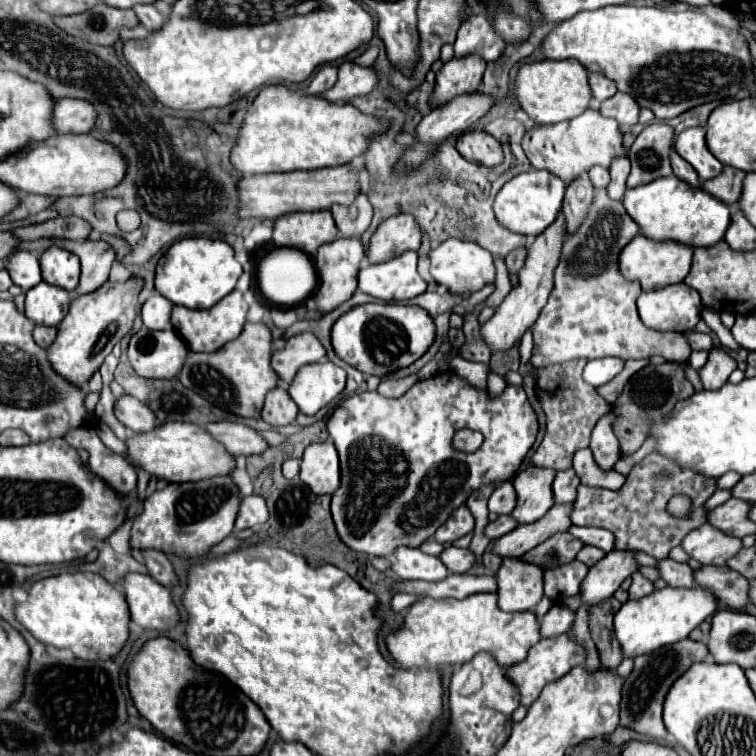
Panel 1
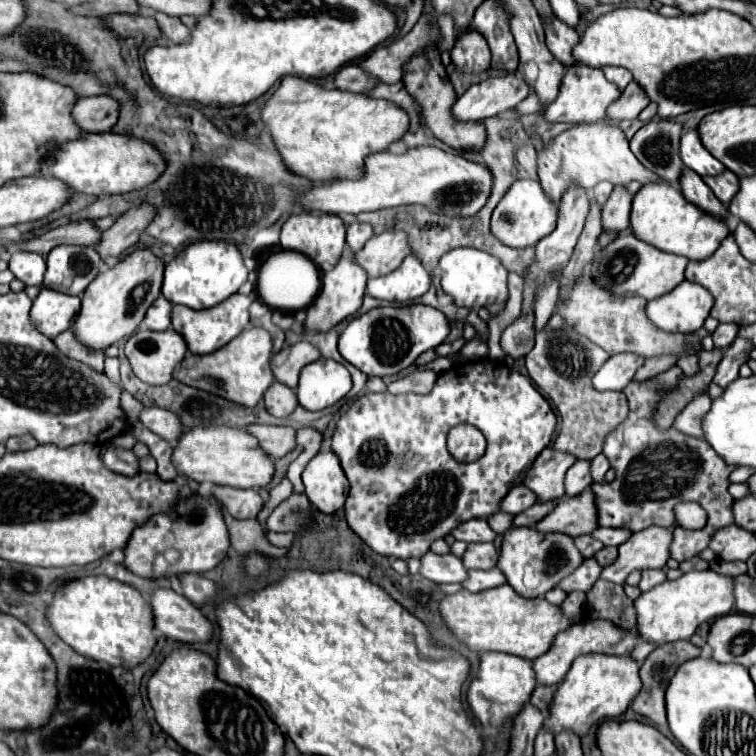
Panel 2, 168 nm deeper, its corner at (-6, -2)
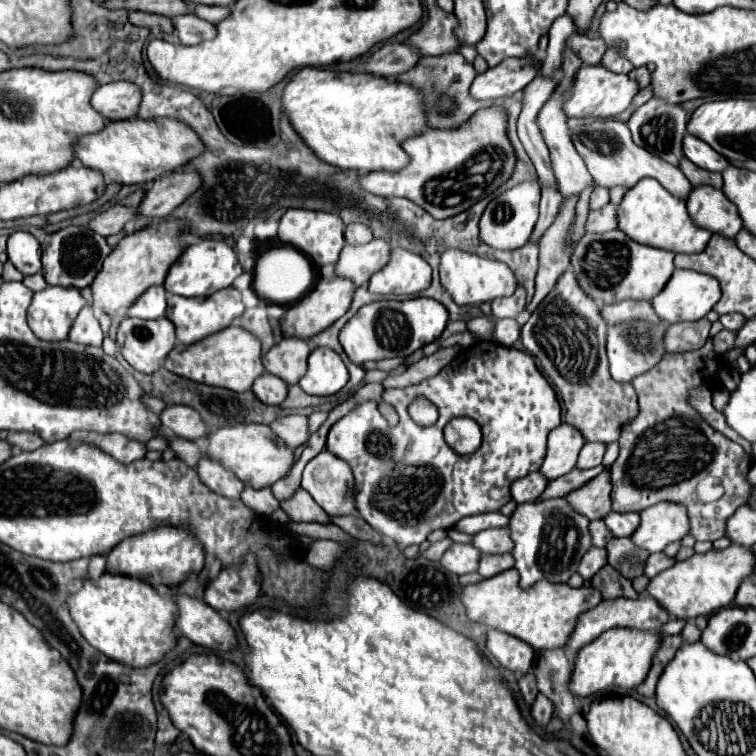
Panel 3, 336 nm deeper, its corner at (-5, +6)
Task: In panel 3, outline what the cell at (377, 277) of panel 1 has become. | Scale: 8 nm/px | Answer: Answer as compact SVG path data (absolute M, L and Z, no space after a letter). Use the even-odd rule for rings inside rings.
M394 248L390 252L388 264L370 278L368 290L372 294L412 296L426 290L430 282L432 268L424 258L404 248Z

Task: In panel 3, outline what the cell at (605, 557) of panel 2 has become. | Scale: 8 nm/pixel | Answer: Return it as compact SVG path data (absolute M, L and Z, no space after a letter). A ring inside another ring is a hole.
M614 538L608 542L606 550L608 550L608 564L616 568L622 576L632 580L644 574L644 564L650 552L638 548L630 538Z

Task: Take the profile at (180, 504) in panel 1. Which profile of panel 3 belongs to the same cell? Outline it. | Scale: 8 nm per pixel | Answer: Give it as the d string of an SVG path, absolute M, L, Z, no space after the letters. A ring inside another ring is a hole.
M162 526L148 530L140 536L126 538L106 556L106 572L110 574L126 574L132 578L140 578L148 584L168 584L178 586L190 574L200 574L204 568L204 550L202 544L192 536L186 528Z

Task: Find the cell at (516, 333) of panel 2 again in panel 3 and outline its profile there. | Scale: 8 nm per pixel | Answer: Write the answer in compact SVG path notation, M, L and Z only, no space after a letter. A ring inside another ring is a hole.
M578 196L568 198L560 204L558 216L552 222L552 226L544 232L540 238L540 266L536 276L536 294L530 302L530 310L534 310L544 296L556 286L558 276L564 274L570 266L570 254L568 254L568 228L572 228L572 220L576 220L576 204Z

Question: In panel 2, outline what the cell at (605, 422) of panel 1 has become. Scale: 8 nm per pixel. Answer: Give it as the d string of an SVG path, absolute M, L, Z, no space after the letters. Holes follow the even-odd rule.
M673 366L667 372L645 380L645 382L631 382L623 392L629 400L629 416L609 432L603 442L603 454L609 458L611 466L617 470L617 478L611 484L591 484L595 494L597 506L597 522L599 526L611 528L627 528L631 532L641 532L649 526L673 528L675 516L673 506L683 500L699 502L707 514L707 526L703 530L683 530L673 528L673 540L669 546L669 554L673 560L683 562L697 556L701 550L707 548L711 536L723 528L725 524L733 522L733 498L727 492L729 488L729 474L735 468L729 468L715 452L699 438L687 438L673 428L657 430L651 424L651 412L659 402L657 390L665 390L665 386L675 386L677 380L683 376L681 368Z

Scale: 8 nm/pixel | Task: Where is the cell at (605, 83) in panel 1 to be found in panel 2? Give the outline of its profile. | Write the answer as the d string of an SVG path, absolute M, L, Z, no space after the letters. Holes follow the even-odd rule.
M605 66L605 68L601 68L603 72L605 72L605 78L609 80L609 82L613 82L613 84L617 84L619 86L619 90L623 90L633 78L631 78L631 72L629 70L625 70L625 68L619 68L619 66Z

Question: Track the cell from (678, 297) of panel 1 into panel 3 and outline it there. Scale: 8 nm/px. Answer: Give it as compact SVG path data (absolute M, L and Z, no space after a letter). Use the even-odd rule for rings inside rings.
M676 268L668 284L664 286L664 290L652 300L652 306L654 306L654 312L660 316L660 320L668 324L676 324L676 322L704 318L718 300L720 300L720 284L716 278L696 270Z

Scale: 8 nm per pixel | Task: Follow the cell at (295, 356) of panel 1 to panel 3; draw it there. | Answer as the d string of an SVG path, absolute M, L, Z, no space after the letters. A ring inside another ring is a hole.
M282 338L268 354L262 356L264 368L270 374L276 374L286 384L298 384L298 380L306 372L306 360L310 354L310 346L304 340Z

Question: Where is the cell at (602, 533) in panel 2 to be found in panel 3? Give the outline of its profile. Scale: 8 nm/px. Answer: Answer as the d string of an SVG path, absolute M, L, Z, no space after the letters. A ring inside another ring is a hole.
M610 512L604 518L606 526L612 530L614 536L632 536L634 530L640 526L640 514L638 512Z

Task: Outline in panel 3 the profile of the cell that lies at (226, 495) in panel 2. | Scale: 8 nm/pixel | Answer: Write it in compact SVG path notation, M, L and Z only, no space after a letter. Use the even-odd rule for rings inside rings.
M200 456L196 470L198 470L200 480L210 490L214 490L226 498L234 498L234 500L240 498L244 484L234 476L234 472L228 472L218 460L208 460L206 456Z

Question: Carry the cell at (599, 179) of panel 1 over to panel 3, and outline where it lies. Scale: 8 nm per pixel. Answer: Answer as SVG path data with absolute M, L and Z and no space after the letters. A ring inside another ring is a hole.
M596 186L592 196L590 196L590 210L600 210L604 208L604 204L608 204L608 188L602 188L602 186Z

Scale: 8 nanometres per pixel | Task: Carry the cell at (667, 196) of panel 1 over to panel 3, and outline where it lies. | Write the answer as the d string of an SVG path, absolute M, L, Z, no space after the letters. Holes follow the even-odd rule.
M644 178L636 186L626 190L622 202L618 204L618 228L630 240L636 240L640 244L648 244L654 248L664 248L674 254L698 254L706 248L712 236L708 230L694 226L694 222L688 216L686 202L672 196L654 178Z

